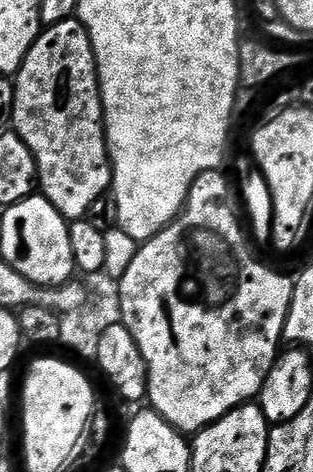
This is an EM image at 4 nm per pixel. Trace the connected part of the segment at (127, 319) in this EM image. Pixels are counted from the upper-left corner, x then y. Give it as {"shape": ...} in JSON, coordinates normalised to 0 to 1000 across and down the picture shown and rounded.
{"shape":[[[709,362],[658,364],[617,386],[597,413],[597,428],[581,449],[534,483],[518,483],[482,508],[460,508],[441,519],[435,544],[412,561],[412,572],[377,595],[383,623],[383,665],[390,684],[425,708],[425,725],[438,725],[438,742],[450,742],[450,758],[463,758],[470,778],[470,847],[479,862],[508,875],[511,886],[534,890],[556,907],[588,919],[639,915],[681,894],[693,894],[719,877],[773,856],[812,850],[827,837],[834,818],[859,792],[859,784],[891,756],[898,731],[907,727],[904,693],[923,665],[927,640],[936,631],[939,600],[933,587],[901,585],[866,568],[850,568],[802,536],[789,508],[776,502],[776,483],[751,460],[751,441],[738,434],[738,390],[712,375]]]}

